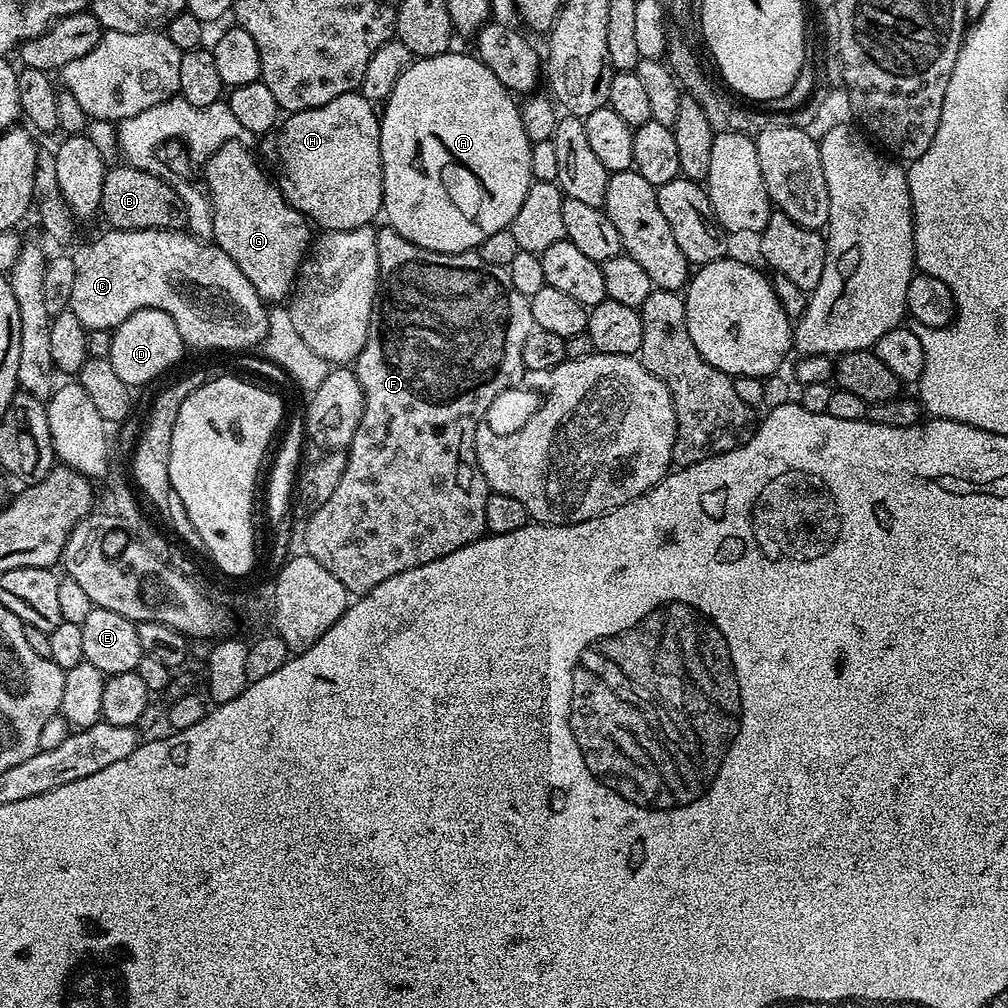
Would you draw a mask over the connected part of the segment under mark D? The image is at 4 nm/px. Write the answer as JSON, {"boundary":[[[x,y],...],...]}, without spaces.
{"boundary":[[[143,308],[134,314],[130,314],[130,318],[126,318],[126,322],[119,324],[112,332],[110,354],[107,359],[114,366],[118,378],[122,378],[122,382],[126,382],[129,388],[133,390],[139,390],[143,384],[158,379],[167,368],[174,367],[179,362],[180,355],[183,352],[186,352],[186,345],[184,339],[178,334],[178,326],[174,326],[174,318],[162,310]]]}

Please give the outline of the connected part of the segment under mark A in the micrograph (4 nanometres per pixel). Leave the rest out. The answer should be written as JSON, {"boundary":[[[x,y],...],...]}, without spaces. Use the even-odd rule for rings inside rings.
{"boundary":[[[449,50],[441,56],[425,56],[413,59],[412,65],[398,78],[394,90],[382,104],[380,116],[380,153],[384,167],[384,206],[383,215],[388,215],[387,223],[398,234],[402,234],[419,248],[428,248],[431,252],[467,252],[479,249],[480,243],[490,234],[505,231],[518,214],[518,206],[522,206],[522,198],[526,198],[526,190],[531,186],[533,178],[530,170],[530,150],[533,143],[529,140],[522,126],[520,110],[513,93],[494,78],[494,74],[475,55],[463,56],[457,50]]]}

